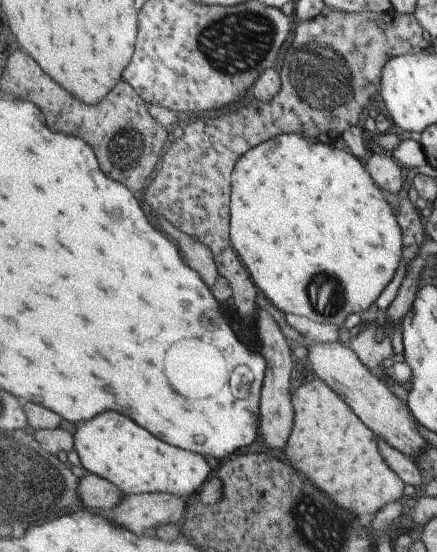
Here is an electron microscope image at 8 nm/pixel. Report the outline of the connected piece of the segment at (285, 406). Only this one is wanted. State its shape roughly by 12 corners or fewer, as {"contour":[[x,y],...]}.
{"contour":[[258,309],[266,360],[260,435],[284,451],[294,427],[289,343],[268,310]]}

